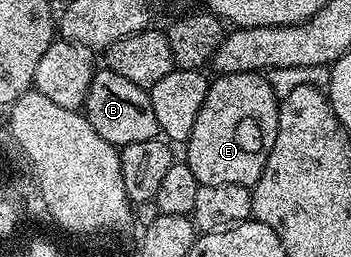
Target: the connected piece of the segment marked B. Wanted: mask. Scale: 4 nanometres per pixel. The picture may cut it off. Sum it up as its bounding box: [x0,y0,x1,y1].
[83,67,161,147]

